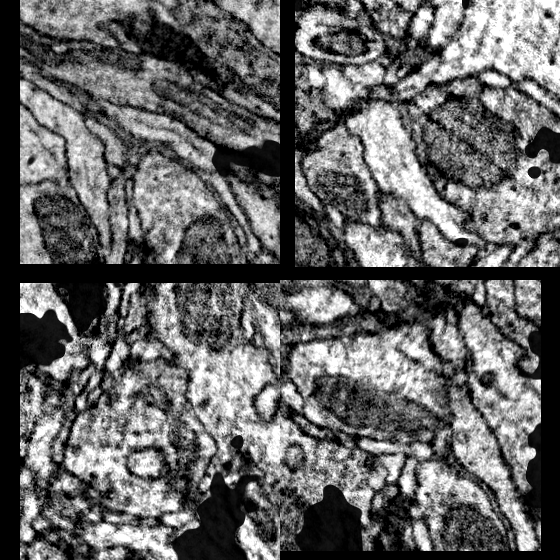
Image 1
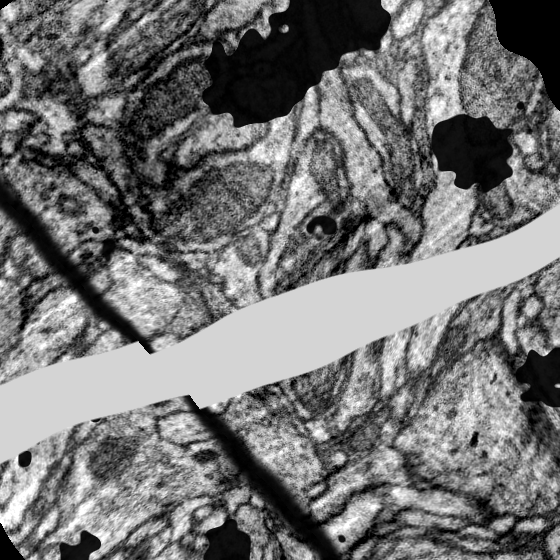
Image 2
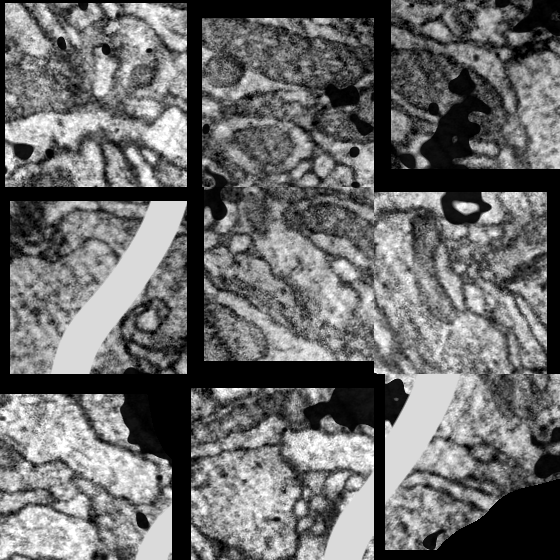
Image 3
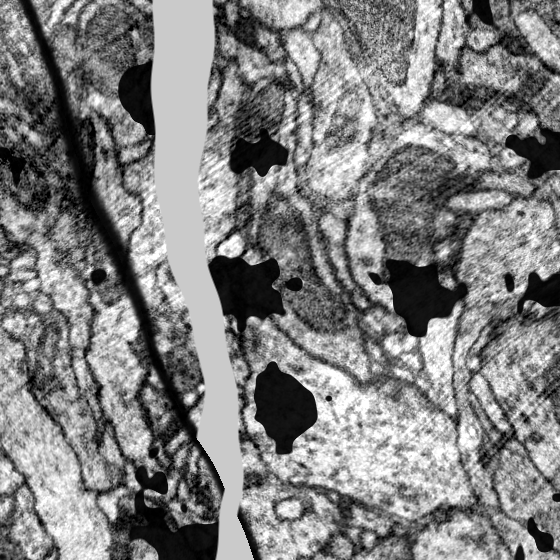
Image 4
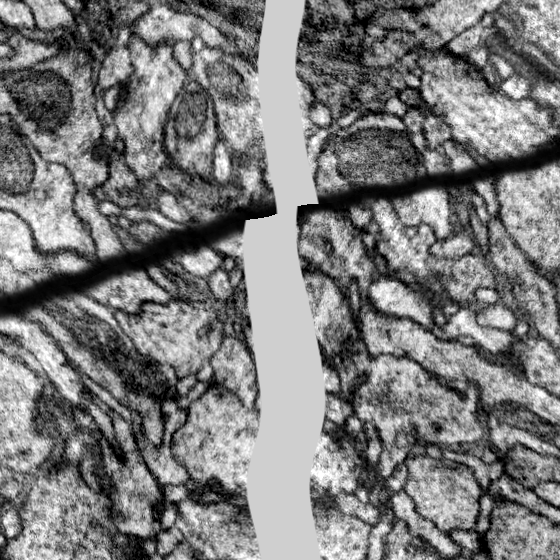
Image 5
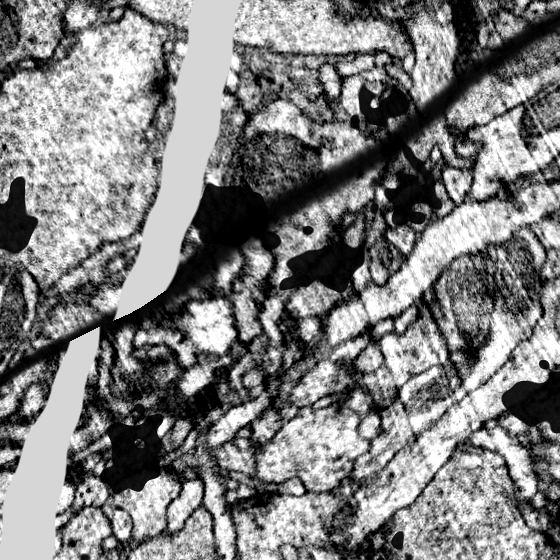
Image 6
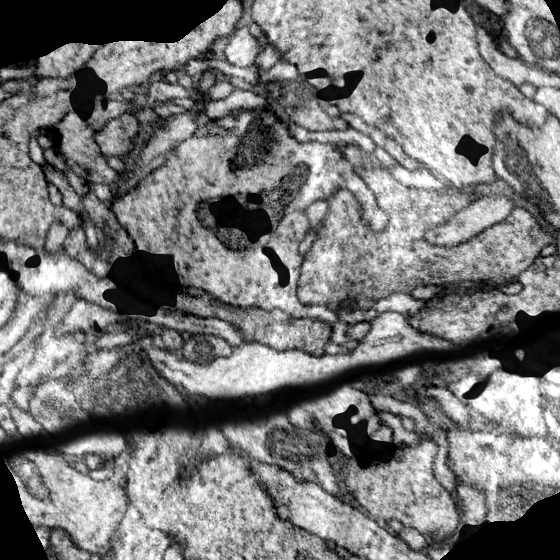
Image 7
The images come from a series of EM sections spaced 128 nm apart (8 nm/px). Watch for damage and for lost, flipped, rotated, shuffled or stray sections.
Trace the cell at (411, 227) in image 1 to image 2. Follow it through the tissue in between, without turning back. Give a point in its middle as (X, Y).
(395, 344)

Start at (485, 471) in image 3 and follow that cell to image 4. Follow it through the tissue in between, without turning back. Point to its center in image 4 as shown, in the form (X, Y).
(398, 229)

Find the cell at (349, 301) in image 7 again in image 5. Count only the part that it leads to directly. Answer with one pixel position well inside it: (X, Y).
(408, 251)

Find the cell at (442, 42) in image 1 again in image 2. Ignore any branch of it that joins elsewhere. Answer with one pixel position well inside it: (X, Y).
(532, 308)

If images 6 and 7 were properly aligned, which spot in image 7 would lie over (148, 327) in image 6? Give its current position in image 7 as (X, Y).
(444, 289)

